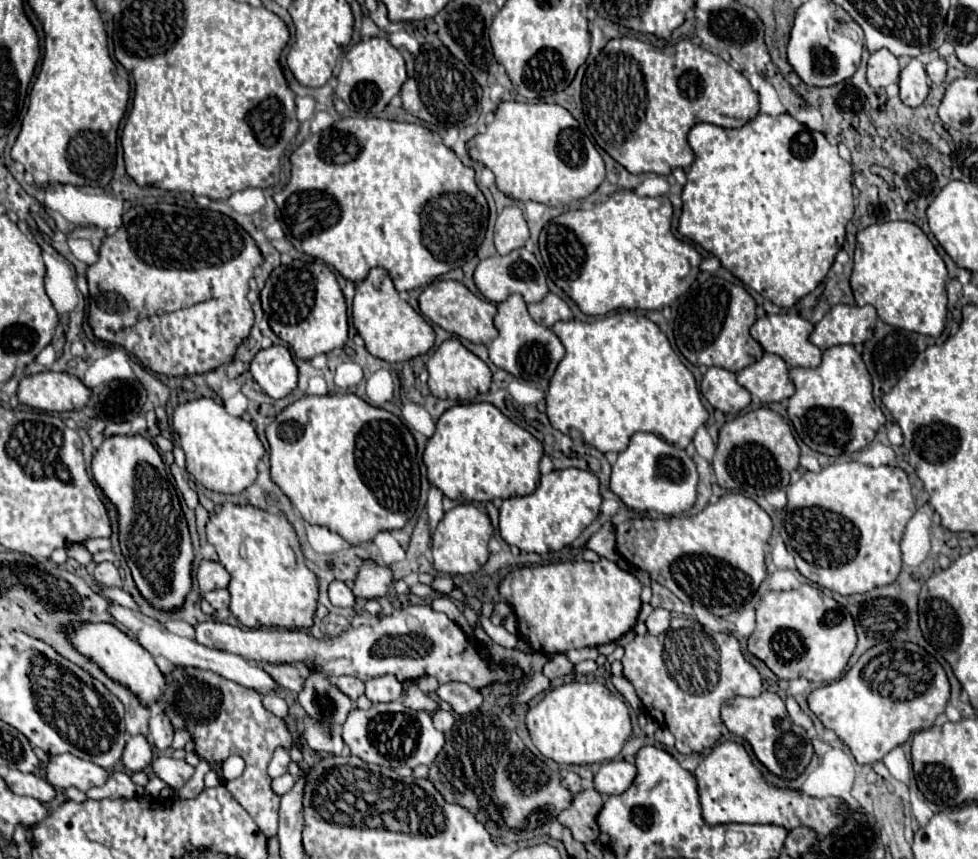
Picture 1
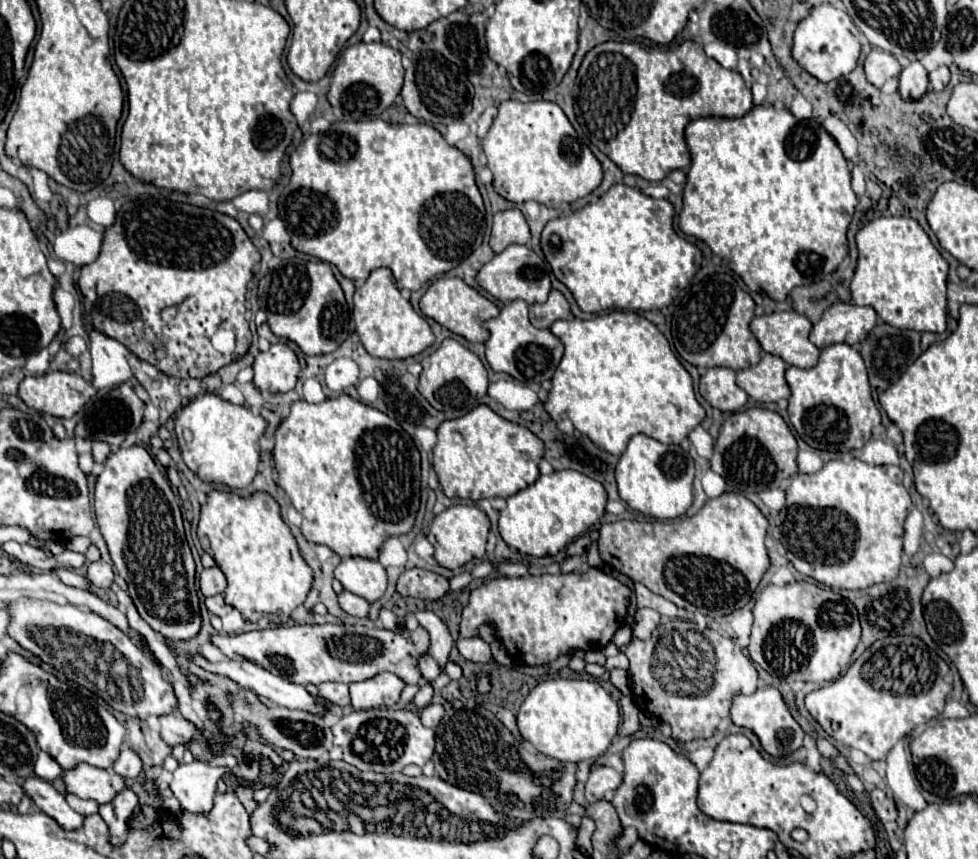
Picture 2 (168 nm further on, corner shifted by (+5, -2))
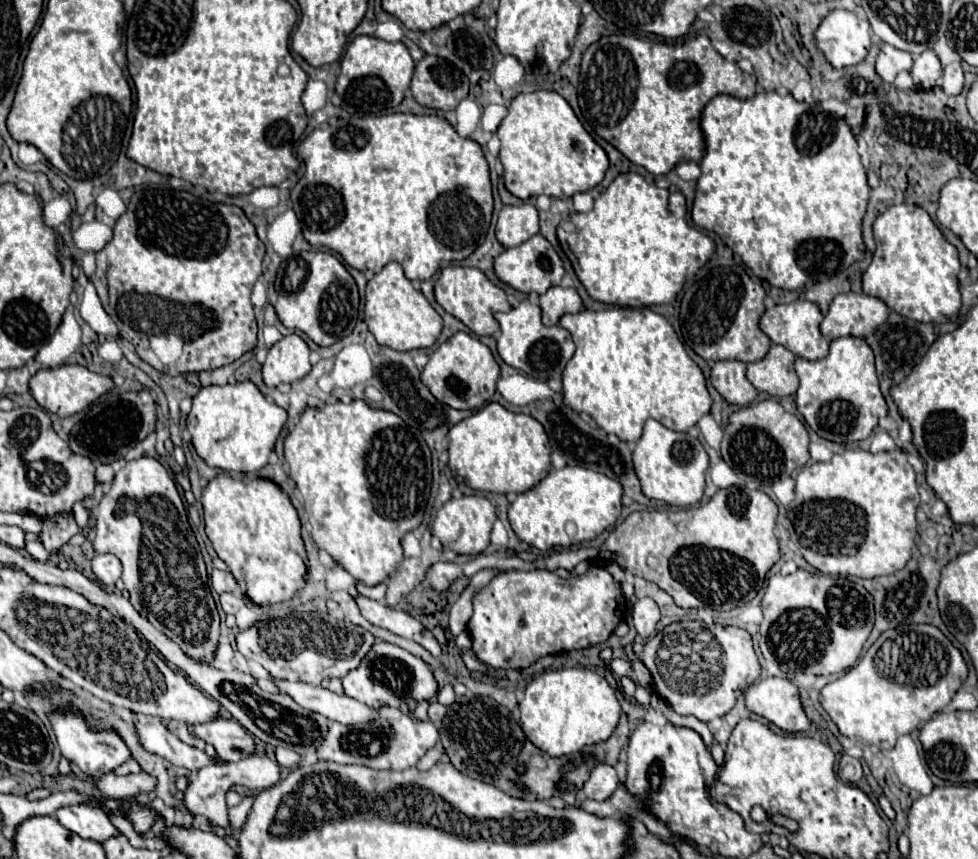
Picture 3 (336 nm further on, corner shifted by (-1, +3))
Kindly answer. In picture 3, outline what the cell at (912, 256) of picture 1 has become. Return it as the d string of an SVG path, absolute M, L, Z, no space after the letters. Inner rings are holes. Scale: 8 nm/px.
M916 204L890 206L884 214L874 220L874 240L876 250L868 270L862 276L864 294L880 298L890 310L918 322L954 322L958 318L958 310L962 306L958 292L958 252L950 242L946 242L946 238L936 228L926 210Z

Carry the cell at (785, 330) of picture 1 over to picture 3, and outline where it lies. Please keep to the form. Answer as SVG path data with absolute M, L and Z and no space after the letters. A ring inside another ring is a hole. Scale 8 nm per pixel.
M796 300L792 304L778 304L772 310L766 310L760 318L760 330L774 344L780 344L780 346L788 348L790 352L794 352L800 358L822 360L822 358L828 356L830 342L826 342L826 338L820 334L820 328L818 328L820 322L822 322L822 314L820 314L820 308L814 302Z

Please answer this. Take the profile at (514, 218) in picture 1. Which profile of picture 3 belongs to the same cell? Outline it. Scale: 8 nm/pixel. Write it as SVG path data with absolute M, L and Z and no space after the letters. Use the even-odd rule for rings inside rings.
M532 204L504 206L500 210L496 238L504 248L520 246L534 234L538 234L538 212Z

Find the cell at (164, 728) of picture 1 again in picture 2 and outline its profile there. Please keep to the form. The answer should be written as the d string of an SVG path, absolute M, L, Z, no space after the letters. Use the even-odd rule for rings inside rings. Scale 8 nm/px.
M180 713L160 717L160 725L162 725L160 735L162 735L162 739L166 739L166 743L170 743L170 747L174 747L178 743L188 743L202 735L202 729L198 729L194 723L186 721Z

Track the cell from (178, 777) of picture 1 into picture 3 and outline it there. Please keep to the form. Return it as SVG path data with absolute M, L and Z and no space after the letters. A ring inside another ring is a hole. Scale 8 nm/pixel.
M252 754L252 758L242 758L240 762L224 762L224 764L208 764L204 768L200 768L186 792L184 792L184 808L190 810L192 814L196 816L204 816L210 820L210 824L214 826L220 826L220 828L230 828L230 820L228 820L228 806L226 806L226 792L240 784L240 786L246 786L250 790L266 790L270 786L274 786L276 782L280 780L280 768L278 768L278 762L270 760L268 756L264 754Z

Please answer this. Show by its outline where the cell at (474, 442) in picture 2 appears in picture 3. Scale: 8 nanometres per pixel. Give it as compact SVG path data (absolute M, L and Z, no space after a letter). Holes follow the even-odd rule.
M498 402L454 424L448 432L450 470L458 482L482 492L526 492L550 472L550 442L542 424L526 414L514 414Z

